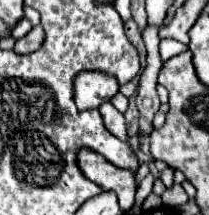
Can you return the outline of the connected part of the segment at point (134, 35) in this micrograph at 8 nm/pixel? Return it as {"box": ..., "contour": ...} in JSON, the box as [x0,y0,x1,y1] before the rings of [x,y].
{"box":[123,18,147,75],"contour":[[[131,18],[131,20],[127,20],[127,22],[123,24],[123,26],[125,26],[125,34],[127,34],[127,38],[129,38],[129,40],[131,40],[131,44],[133,44],[133,46],[137,48],[140,64],[141,64],[140,72],[137,75],[141,75],[143,70],[147,66],[147,61],[146,61],[147,51],[145,44],[143,44],[143,38],[141,38],[141,32],[139,32],[139,28],[135,26],[135,22],[133,22],[133,18]]]}

